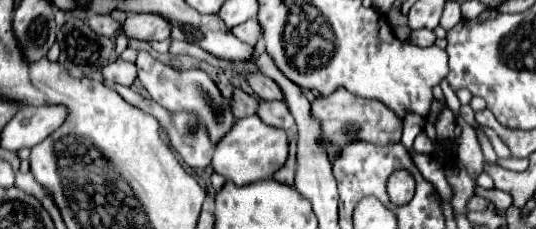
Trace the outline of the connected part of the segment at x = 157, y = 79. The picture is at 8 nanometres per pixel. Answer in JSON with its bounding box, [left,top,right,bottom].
[137,50,235,144]

